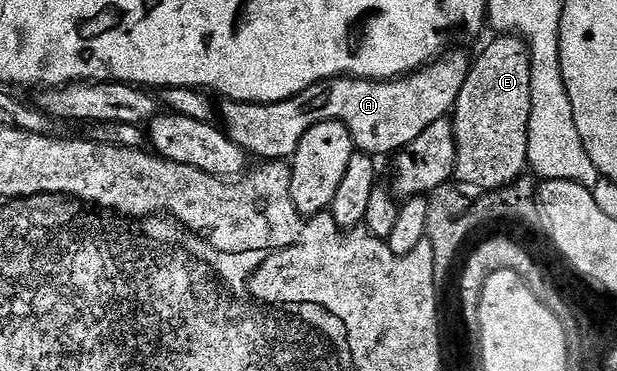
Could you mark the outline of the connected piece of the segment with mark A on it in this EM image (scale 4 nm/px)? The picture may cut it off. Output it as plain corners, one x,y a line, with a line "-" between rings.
452,50
447,53
443,58
437,58
428,64
425,68
419,68
417,72
410,72
407,76
399,77
395,80
362,80
354,76
336,76
332,80
323,80
314,86
310,86
306,90
302,90
298,94
294,94
290,98
286,98
282,102
270,102
269,104
245,104
239,100
225,99
219,105
218,112
222,117
222,127
228,136
234,142
238,142
238,146
242,146
244,152
248,153
249,157
259,159
264,162
284,162
295,154
298,150
298,142
302,142
302,138
306,134
306,130
310,130
314,126
318,126
324,120
337,120
346,126
346,130
350,130
352,135
353,145
361,152
367,152
373,158
381,158
380,156
391,157
393,154
405,148
410,142
414,142
414,138
418,138
418,134
422,134
422,130
426,130
426,126
434,126
434,122
445,119
451,113
452,109
456,106
456,99
458,94
462,94
462,86
468,77
468,70
470,67
470,56
464,52
456,52

